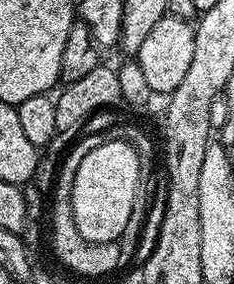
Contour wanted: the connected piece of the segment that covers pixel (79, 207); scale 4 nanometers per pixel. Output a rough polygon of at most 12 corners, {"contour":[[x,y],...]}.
{"contour":[[103,142],[79,165],[71,210],[90,243],[118,241],[140,154]]}

